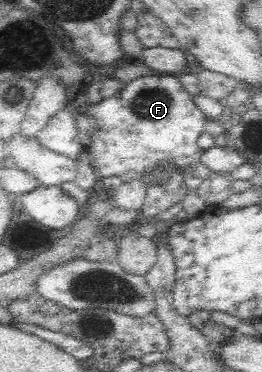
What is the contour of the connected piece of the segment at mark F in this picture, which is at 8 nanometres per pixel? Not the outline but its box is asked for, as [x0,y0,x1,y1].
[86,75,206,222]

